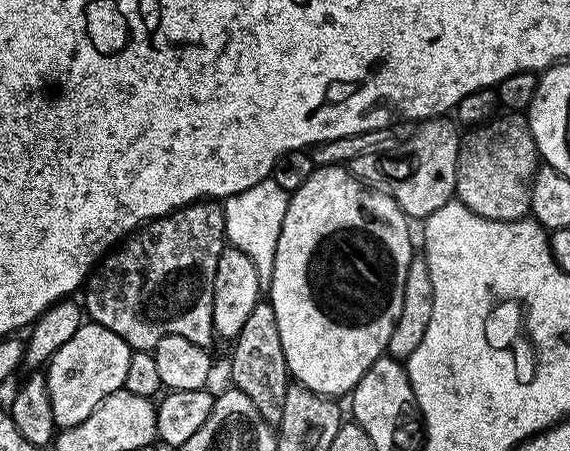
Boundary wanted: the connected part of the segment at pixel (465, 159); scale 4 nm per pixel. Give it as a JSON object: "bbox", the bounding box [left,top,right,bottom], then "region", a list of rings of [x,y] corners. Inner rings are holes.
{"bbox":[454,111,540,221],"region":[[[506,111],[501,115],[494,115],[461,134],[454,191],[468,211],[484,219],[521,221],[530,211],[530,180],[540,158],[532,139],[529,116],[522,111]]]}

